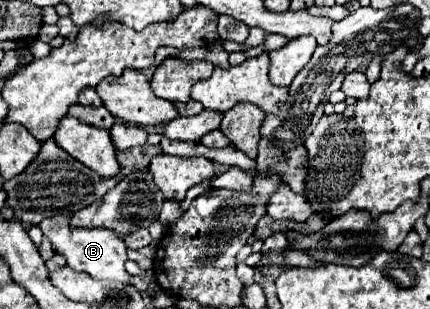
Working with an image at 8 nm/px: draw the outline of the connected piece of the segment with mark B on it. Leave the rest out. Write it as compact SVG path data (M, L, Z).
M51 217L45 219L39 227L43 233L51 239L53 249L61 255L67 257L67 265L75 271L83 271L91 277L103 279L103 281L115 281L115 283L129 283L129 273L125 271L125 261L127 261L127 247L123 239L115 237L113 231L109 229L71 229L69 227L71 217Z

